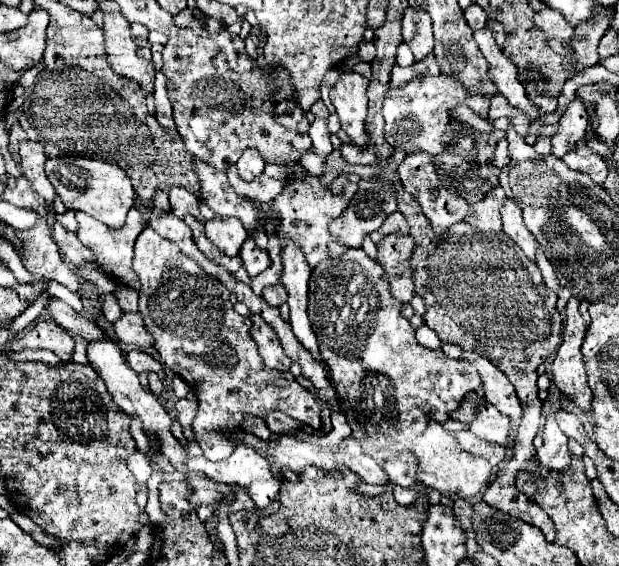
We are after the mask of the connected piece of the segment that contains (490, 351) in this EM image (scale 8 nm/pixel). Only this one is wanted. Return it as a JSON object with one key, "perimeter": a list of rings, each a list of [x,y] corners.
{"perimeter":[[[398,171],[374,175],[386,179],[396,189],[398,211],[410,225],[410,237],[414,239],[414,253],[410,259],[414,271],[414,291],[424,299],[424,321],[436,331],[442,343],[452,343],[462,349],[470,349],[488,357],[510,379],[522,401],[522,421],[516,429],[512,457],[498,469],[496,477],[484,491],[484,501],[512,517],[518,517],[530,525],[542,529],[544,537],[552,543],[556,529],[550,517],[516,489],[516,475],[530,463],[536,463],[534,437],[540,429],[542,401],[538,399],[538,365],[544,363],[560,345],[563,318],[556,309],[556,293],[552,293],[544,281],[538,265],[524,257],[522,249],[514,245],[504,231],[480,233],[468,223],[456,223],[444,235],[434,235],[428,219],[420,211],[420,205],[404,191]]]}

